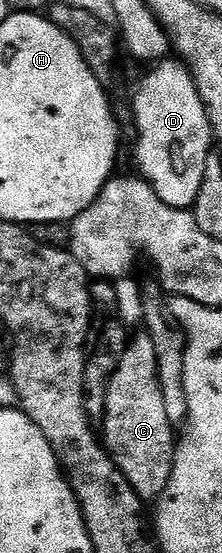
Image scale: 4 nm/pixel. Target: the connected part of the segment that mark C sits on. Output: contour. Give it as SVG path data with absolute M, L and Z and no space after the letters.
M146 331L133 336L129 340L126 351L120 356L120 362L108 385L108 398L104 404L104 420L102 422L102 440L114 463L126 475L130 487L140 496L145 503L155 502L166 491L172 478L172 463L176 459L177 434L171 419L166 415L166 399L162 397L162 383L158 373L158 351L154 339Z

